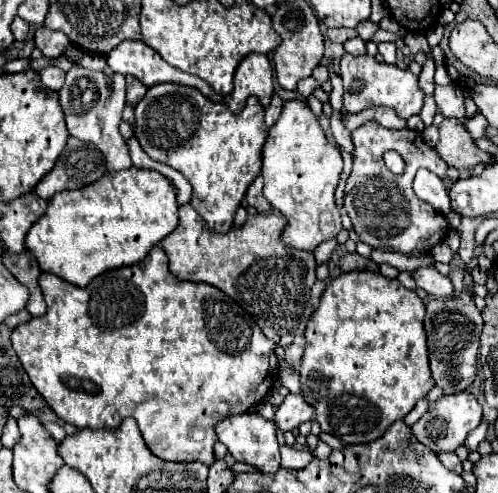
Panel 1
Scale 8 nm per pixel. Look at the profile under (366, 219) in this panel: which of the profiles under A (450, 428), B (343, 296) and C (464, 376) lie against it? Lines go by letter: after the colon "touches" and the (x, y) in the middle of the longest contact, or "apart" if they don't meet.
A: apart
B: apart
C: apart

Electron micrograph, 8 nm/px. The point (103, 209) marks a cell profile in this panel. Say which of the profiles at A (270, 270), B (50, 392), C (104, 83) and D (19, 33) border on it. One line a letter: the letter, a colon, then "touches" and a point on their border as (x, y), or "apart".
A: touches (174, 228)
B: touches (101, 273)
C: touches (120, 170)
D: apart

